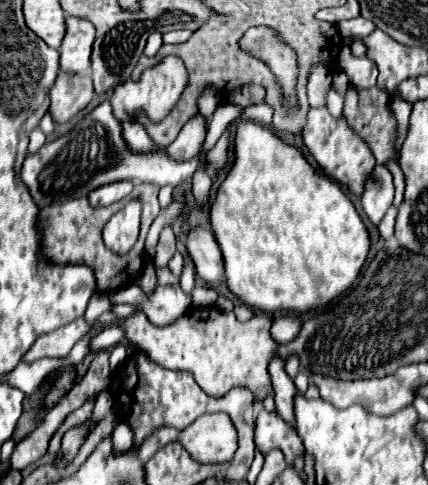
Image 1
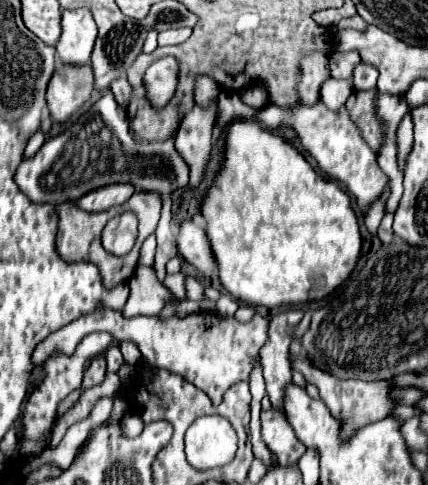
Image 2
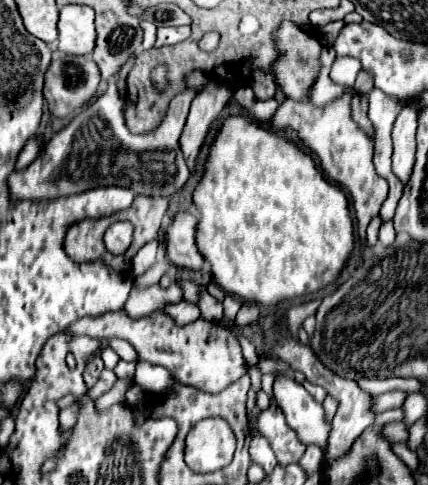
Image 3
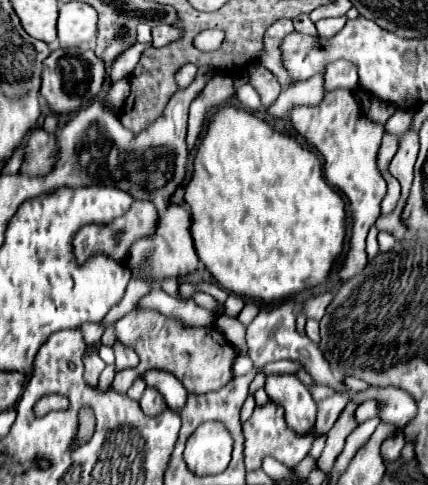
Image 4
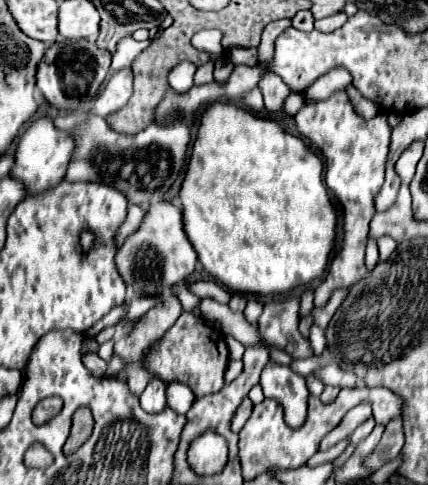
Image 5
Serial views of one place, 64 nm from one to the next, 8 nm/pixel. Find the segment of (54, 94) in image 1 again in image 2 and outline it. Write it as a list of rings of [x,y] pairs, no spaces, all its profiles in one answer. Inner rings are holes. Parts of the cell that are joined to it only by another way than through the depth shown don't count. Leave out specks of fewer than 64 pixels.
[[[58,64],[46,92],[50,116],[54,122],[66,122],[92,94],[92,68],[72,68]]]

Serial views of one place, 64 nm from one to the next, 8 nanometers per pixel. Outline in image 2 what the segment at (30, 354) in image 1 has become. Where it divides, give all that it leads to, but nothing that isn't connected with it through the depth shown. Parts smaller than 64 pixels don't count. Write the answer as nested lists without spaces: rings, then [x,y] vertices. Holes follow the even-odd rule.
[[[104,308],[84,314],[72,324],[60,328],[58,332],[52,332],[52,336],[42,340],[32,352],[32,364],[42,364],[48,360],[48,356],[54,354],[72,354],[78,342],[92,332],[110,332],[116,340],[136,342],[146,362],[156,364],[156,368],[164,368],[168,372],[184,376],[188,382],[204,390],[214,404],[218,404],[232,384],[242,380],[248,382],[252,362],[260,360],[260,348],[268,340],[268,318],[256,314],[250,322],[242,324],[234,316],[226,318],[214,312],[200,312],[186,318],[174,316],[172,320],[168,320],[168,324],[160,324],[156,316],[124,318],[120,312]]]

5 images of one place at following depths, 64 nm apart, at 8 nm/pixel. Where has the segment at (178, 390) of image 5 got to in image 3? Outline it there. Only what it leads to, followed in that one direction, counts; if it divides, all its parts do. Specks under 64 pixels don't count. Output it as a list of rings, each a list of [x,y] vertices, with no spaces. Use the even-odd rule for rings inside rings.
[[[144,360],[136,362],[136,376],[134,376],[134,384],[138,384],[144,392],[162,392],[164,388],[168,388],[168,384],[172,382],[172,376],[166,368],[160,366],[152,366]]]

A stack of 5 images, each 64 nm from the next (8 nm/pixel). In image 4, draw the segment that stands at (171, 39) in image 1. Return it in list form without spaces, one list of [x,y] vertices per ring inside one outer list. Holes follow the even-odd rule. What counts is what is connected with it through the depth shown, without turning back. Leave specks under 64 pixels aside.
[[[160,23],[152,28],[152,46],[160,48],[175,40],[178,40],[183,35],[183,30]]]

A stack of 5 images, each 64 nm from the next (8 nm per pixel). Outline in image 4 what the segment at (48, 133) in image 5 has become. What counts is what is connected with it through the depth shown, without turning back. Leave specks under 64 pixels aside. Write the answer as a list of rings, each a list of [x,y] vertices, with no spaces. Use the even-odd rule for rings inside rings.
[[[36,128],[30,132],[26,140],[26,162],[22,166],[22,172],[26,174],[44,174],[50,172],[56,162],[56,136],[48,134],[42,128]]]

